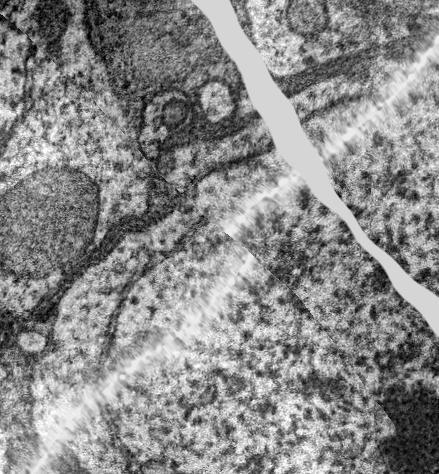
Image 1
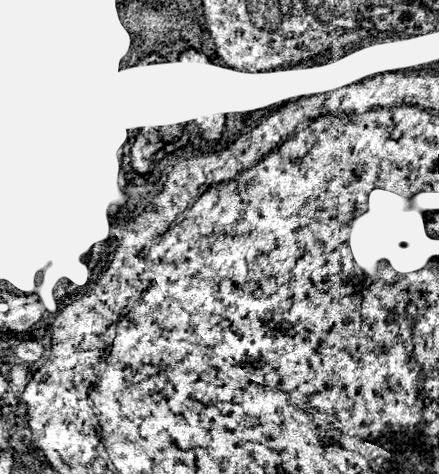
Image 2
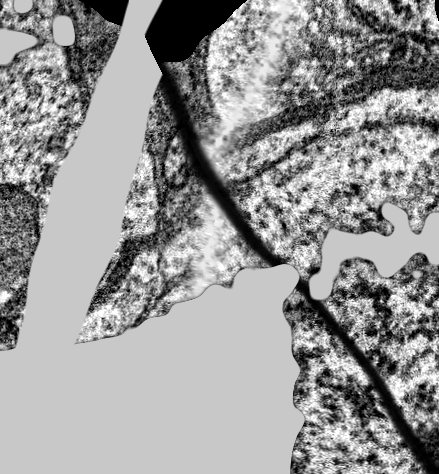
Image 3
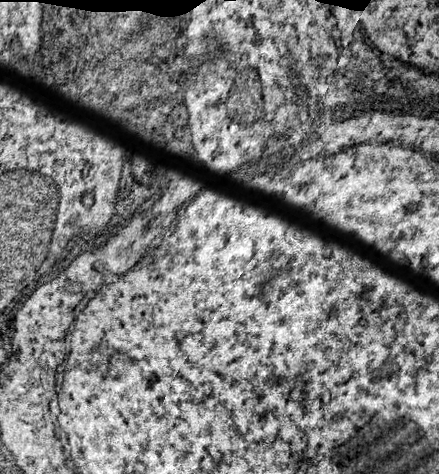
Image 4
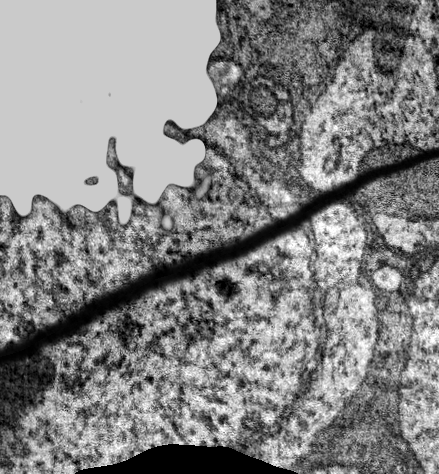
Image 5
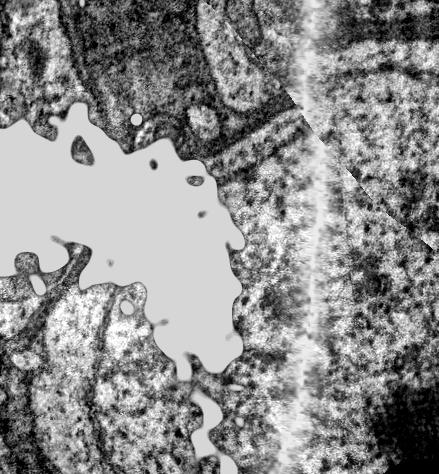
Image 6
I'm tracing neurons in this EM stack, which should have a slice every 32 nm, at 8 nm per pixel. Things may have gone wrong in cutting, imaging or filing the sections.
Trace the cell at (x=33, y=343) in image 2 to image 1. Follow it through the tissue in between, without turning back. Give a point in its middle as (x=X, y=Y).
(x=32, y=344)

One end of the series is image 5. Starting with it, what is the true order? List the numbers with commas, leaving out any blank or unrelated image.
5, 4, 1, 6, 3, 2

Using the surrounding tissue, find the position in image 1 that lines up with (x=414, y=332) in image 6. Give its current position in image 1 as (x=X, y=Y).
(x=411, y=331)

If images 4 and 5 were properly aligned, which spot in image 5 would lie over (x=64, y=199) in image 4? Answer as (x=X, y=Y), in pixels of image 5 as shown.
(x=353, y=165)

